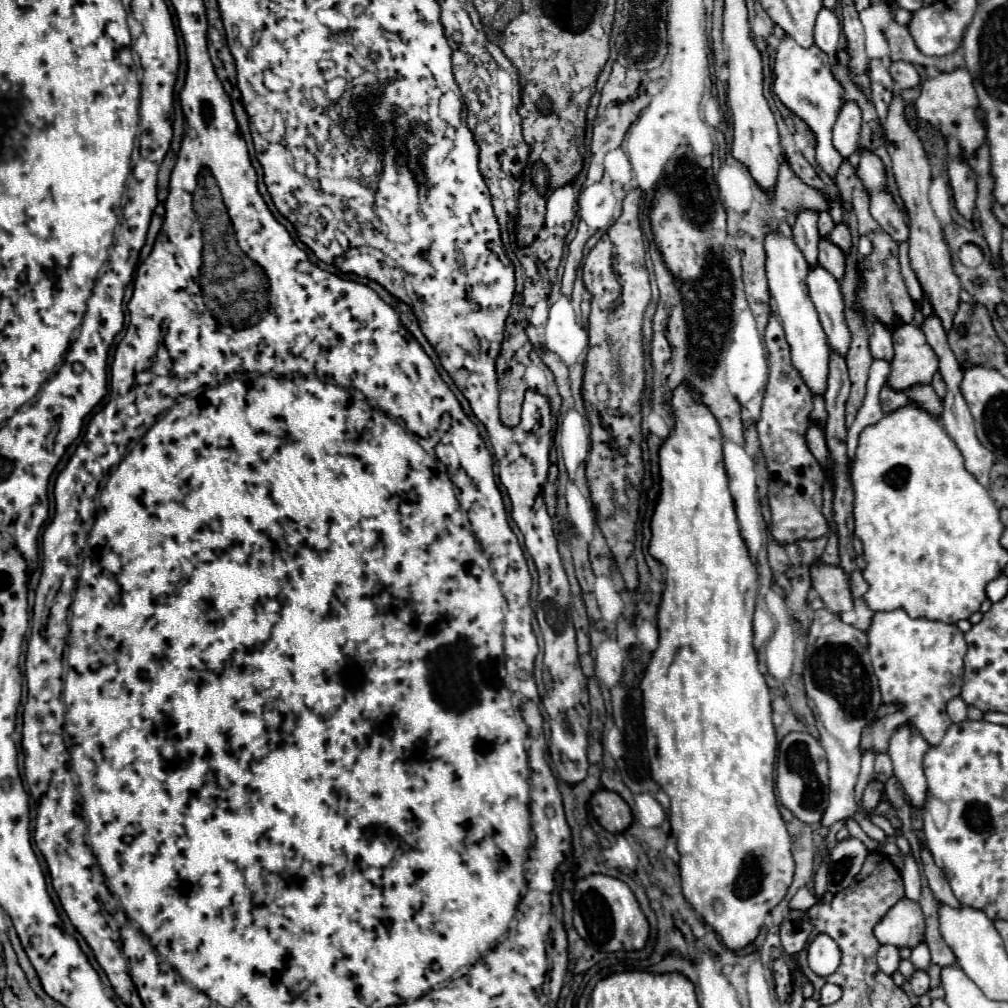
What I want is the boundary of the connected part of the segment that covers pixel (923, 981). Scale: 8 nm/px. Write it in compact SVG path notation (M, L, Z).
M915 971L913 979L911 979L911 987L913 987L913 993L917 997L925 995L929 991L929 975L927 975L927 971Z

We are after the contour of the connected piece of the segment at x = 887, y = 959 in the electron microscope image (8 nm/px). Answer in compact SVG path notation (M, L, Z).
M883 945L877 953L877 963L879 963L879 969L885 973L885 975L893 975L897 969L899 969L899 949L897 947L891 947L891 945Z

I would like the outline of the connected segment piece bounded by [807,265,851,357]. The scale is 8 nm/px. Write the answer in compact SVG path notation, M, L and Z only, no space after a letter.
M817 265L815 269L809 271L807 285L809 285L811 301L819 313L821 327L829 339L829 347L841 357L845 357L849 351L851 333L845 323L845 313L843 313L845 305L843 305L839 283L829 271Z

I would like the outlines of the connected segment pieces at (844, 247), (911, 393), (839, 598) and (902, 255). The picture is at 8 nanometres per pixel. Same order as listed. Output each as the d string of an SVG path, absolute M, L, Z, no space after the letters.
M839 223L839 225L835 225L835 229L831 231L831 243L833 245L837 245L841 251L843 251L843 255L847 255L849 251L851 251L851 233L849 233L849 229L847 229L847 225L845 223Z
M915 385L909 391L905 391L905 395L915 399L915 401L919 401L929 413L935 413L937 417L941 417L943 403L941 403L941 399L937 397L937 393L933 391L931 385Z
M819 563L811 569L811 577L813 577L813 589L819 593L829 611L839 615L853 609L849 575L841 567Z
M903 242L899 245L899 261L901 266L901 274L904 278L905 284L908 289L908 293L914 302L921 302L923 299L923 291L919 284L919 281L911 269L909 261L909 245L908 242Z

